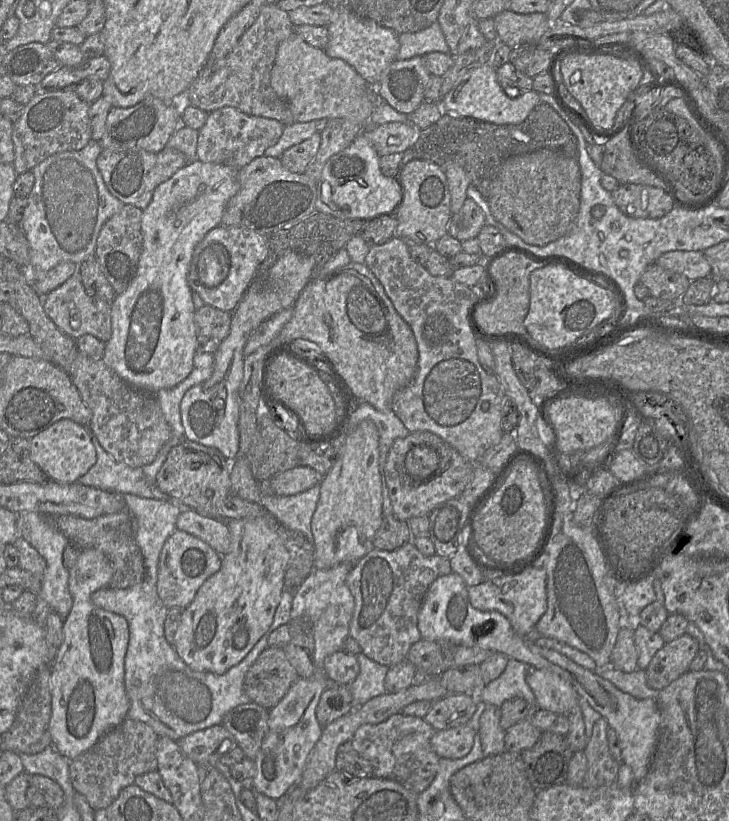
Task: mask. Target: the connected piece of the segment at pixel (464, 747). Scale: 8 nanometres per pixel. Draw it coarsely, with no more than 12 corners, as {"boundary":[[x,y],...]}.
{"boundary":[[464,724],[437,730],[431,746],[440,758],[460,759],[475,731]]}

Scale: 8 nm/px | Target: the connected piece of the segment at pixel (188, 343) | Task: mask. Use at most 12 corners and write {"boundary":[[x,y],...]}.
{"boundary":[[198,159],[142,211],[102,358],[155,395],[194,368],[187,275],[238,170]]}

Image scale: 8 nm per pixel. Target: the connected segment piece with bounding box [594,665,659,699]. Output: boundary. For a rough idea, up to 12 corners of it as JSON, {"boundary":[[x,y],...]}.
{"boundary":[[609,665],[594,672],[637,699],[657,699],[646,671],[623,672]]}

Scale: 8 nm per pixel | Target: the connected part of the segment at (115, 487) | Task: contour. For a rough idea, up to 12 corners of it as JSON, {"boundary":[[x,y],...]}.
{"boundary":[[91,434],[97,461],[78,482],[173,501],[142,468],[117,462]]}

